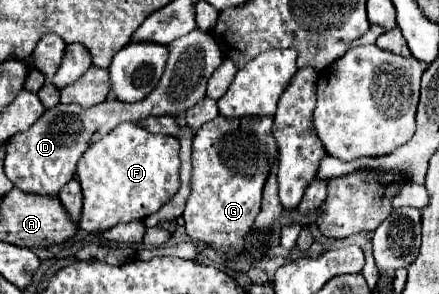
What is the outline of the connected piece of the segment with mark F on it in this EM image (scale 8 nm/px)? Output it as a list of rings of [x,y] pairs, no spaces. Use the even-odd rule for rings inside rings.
[[[148,117],[140,121],[140,125],[118,125],[88,147],[76,169],[76,179],[80,181],[84,195],[84,209],[78,223],[80,229],[100,233],[118,223],[130,223],[134,219],[142,221],[176,195],[180,189],[180,141],[170,135],[180,135],[174,117]]]

